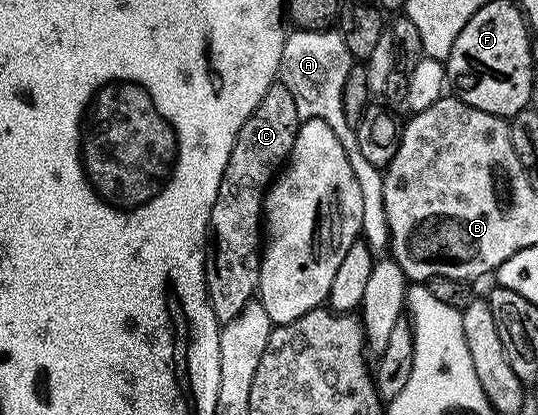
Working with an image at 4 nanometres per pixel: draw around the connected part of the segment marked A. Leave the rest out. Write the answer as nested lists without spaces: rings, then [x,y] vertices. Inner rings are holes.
[[[297,28],[285,37],[279,74],[282,81],[294,91],[295,106],[298,107],[301,120],[303,122],[306,120],[325,121],[331,130],[335,131],[351,165],[351,172],[359,183],[360,194],[367,203],[368,211],[381,214],[385,211],[383,206],[384,175],[379,168],[372,166],[371,162],[363,157],[356,127],[347,122],[343,113],[343,85],[354,63],[355,59],[349,52],[340,31],[325,29],[317,32]],[[364,175],[369,176],[369,180]]]

